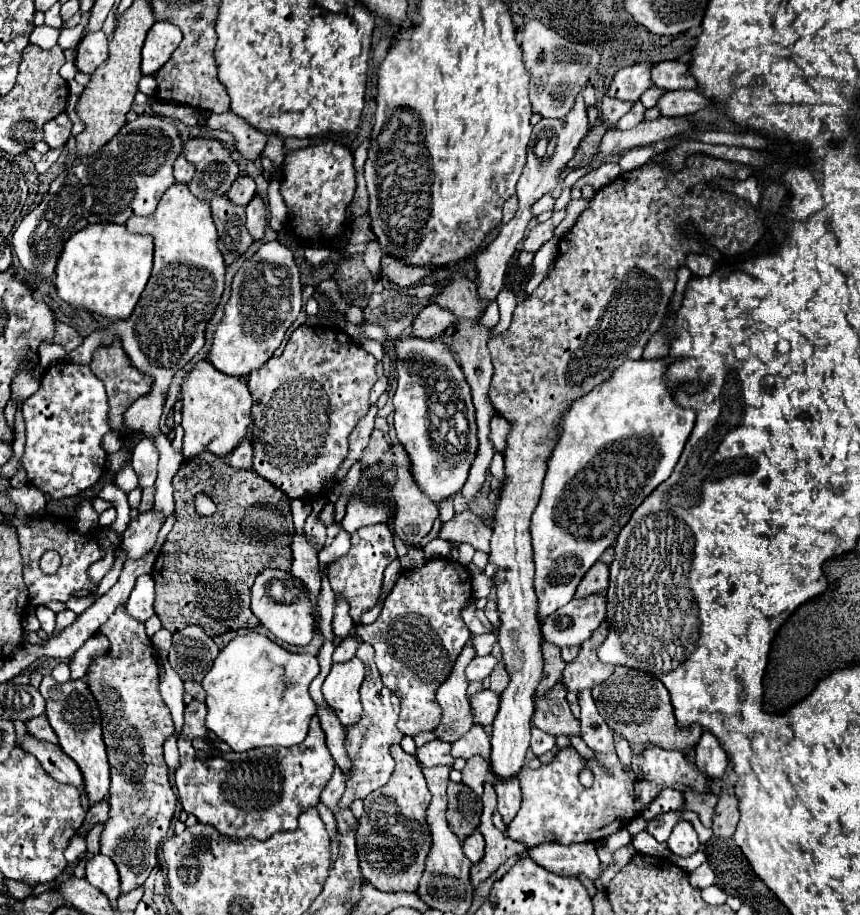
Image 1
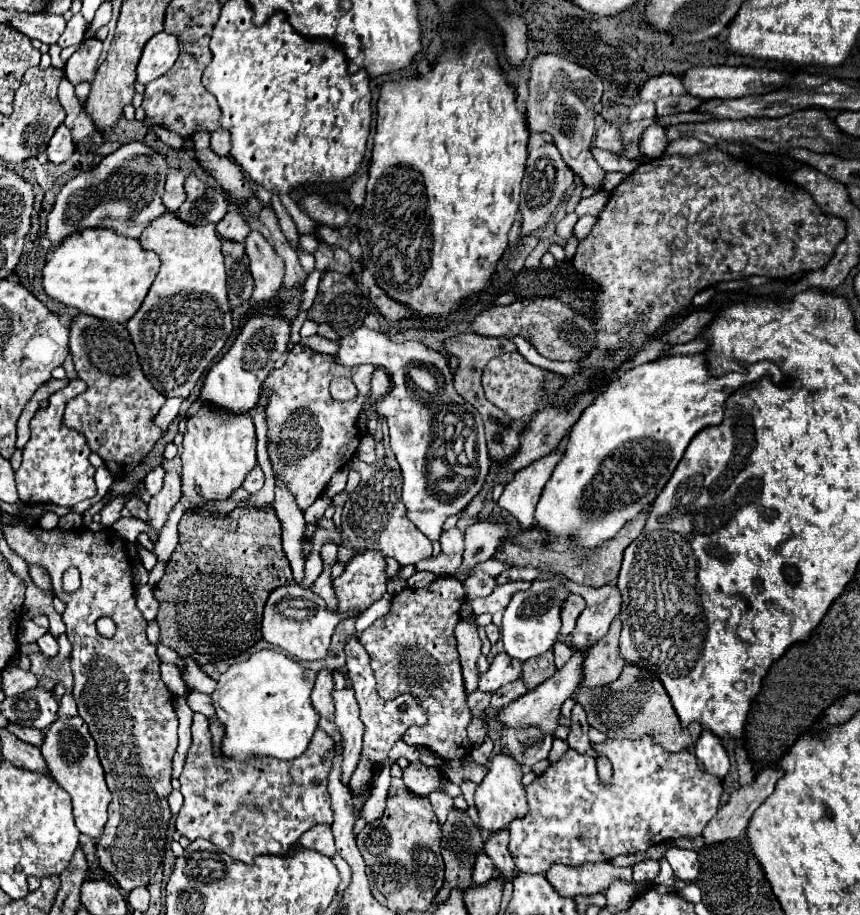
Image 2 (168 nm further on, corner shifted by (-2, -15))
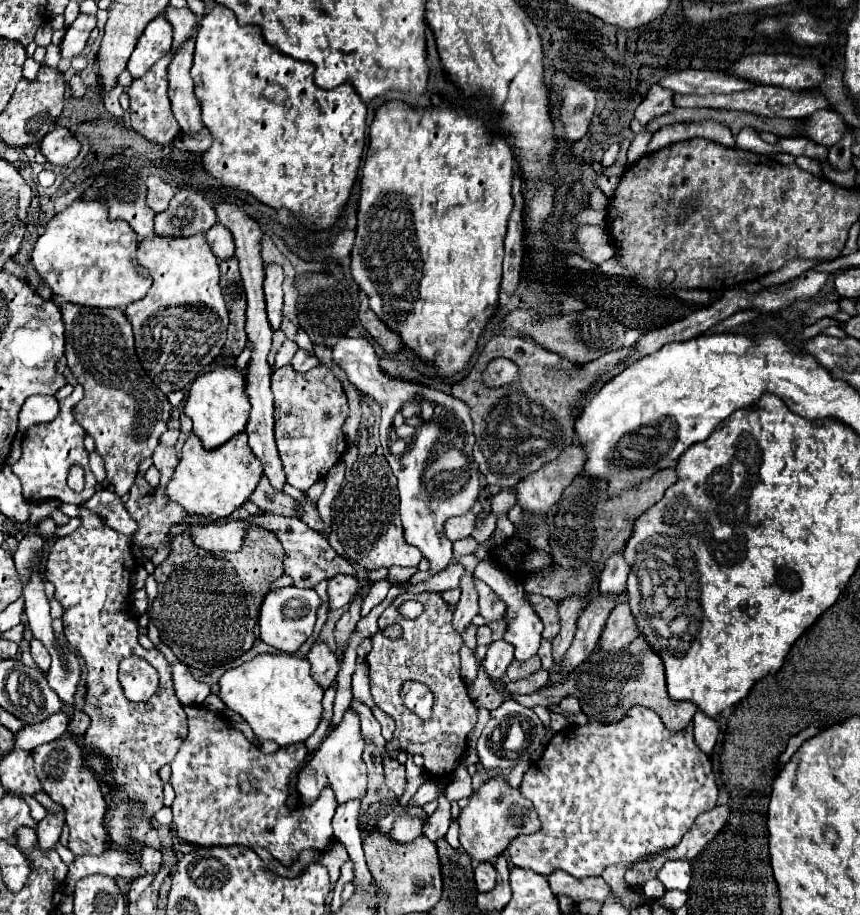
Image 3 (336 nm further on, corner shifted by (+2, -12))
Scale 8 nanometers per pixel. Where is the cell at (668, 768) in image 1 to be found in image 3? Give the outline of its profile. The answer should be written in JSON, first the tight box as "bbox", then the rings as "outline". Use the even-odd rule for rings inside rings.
{"bbox":[508,704,718,878],"outline":[[[638,704],[616,724],[590,720],[584,726],[570,724],[556,732],[540,760],[524,772],[520,792],[534,804],[542,830],[532,836],[518,836],[508,846],[510,862],[542,876],[564,870],[576,878],[600,876],[606,866],[640,862],[650,854],[676,846],[690,830],[696,816],[712,810],[718,798],[710,760],[698,748],[694,734],[688,730],[670,732],[654,710]]]}

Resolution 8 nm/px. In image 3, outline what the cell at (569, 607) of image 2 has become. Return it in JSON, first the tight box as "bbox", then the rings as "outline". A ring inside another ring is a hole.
{"bbox":[526,592,560,640],"outline":[[[526,592],[526,600],[530,602],[532,610],[536,612],[536,616],[538,616],[538,618],[542,620],[542,624],[544,624],[542,638],[552,640],[552,638],[558,634],[558,630],[560,630],[556,604],[552,604],[552,600],[544,600],[544,596],[540,596],[540,594],[528,594],[528,592]]]}

